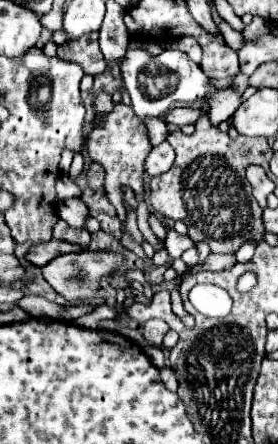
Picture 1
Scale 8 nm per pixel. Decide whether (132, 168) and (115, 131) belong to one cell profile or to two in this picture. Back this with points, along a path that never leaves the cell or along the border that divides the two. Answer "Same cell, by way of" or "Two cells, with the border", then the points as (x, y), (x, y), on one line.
Same cell, by way of (127, 150)

